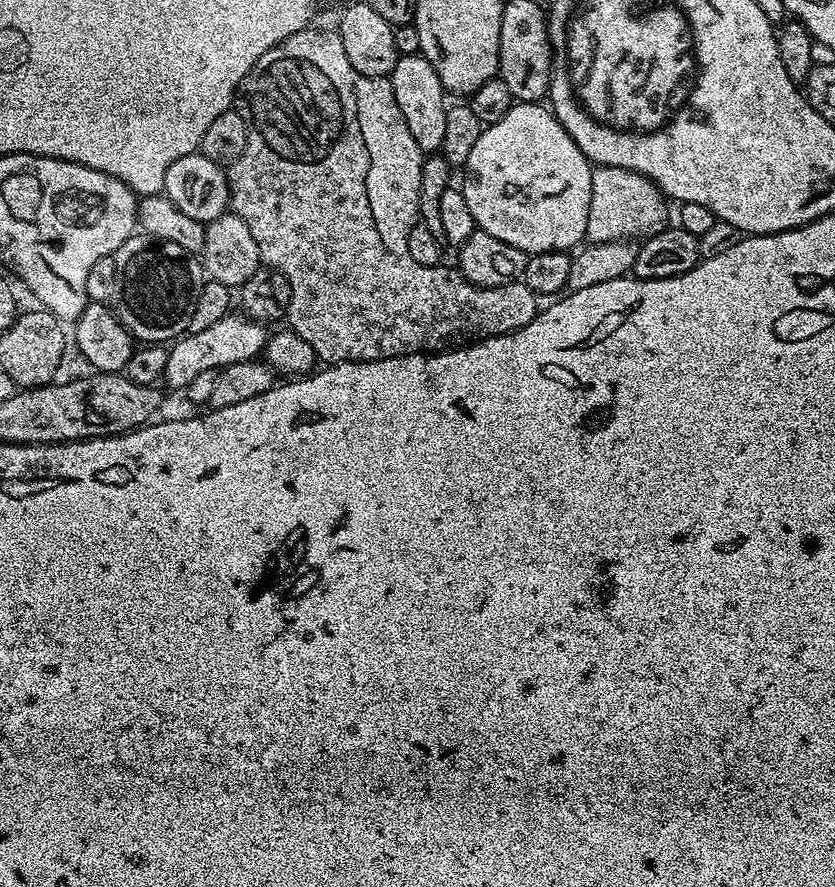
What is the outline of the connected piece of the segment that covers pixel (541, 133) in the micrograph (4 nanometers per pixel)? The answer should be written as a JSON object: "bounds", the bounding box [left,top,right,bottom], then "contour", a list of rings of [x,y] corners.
{"bounds":[462,103,593,256],"contour":[[[513,103],[498,122],[481,131],[466,165],[468,177],[462,183],[466,206],[474,214],[479,231],[494,234],[510,246],[527,252],[529,256],[547,252],[568,252],[588,235],[590,214],[590,182],[593,165],[578,150],[574,138],[558,122],[551,107],[543,103]]]}

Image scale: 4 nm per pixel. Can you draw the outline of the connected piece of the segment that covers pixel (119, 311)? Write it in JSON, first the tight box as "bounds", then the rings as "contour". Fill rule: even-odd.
{"bounds":[114,234,206,345],"contour":[[[134,234],[126,242],[122,242],[114,255],[118,266],[118,295],[114,300],[114,311],[133,337],[140,342],[163,345],[185,335],[190,326],[190,318],[194,318],[198,294],[206,283],[203,263],[195,255],[182,250],[178,242],[166,242],[143,234]]]}

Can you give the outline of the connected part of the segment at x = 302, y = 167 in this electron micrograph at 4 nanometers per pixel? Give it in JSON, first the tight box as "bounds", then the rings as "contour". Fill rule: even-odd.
{"bounds":[227,27,538,366],"contour":[[[316,27],[303,28],[298,34],[290,34],[290,38],[283,40],[278,46],[266,50],[266,54],[258,58],[250,74],[246,74],[246,78],[240,83],[238,111],[240,117],[249,124],[246,150],[242,150],[240,157],[227,169],[231,215],[240,216],[242,222],[250,226],[254,242],[258,242],[261,265],[278,270],[290,286],[287,327],[296,332],[298,338],[310,342],[317,361],[328,366],[345,364],[351,360],[385,360],[399,356],[446,352],[454,348],[463,348],[466,344],[476,344],[486,338],[522,330],[522,326],[534,319],[538,311],[538,297],[528,289],[527,284],[513,282],[479,288],[463,276],[459,267],[444,268],[445,266],[440,264],[422,266],[422,262],[414,262],[410,255],[408,235],[420,215],[419,192],[425,153],[420,151],[418,142],[414,142],[410,126],[406,126],[406,118],[402,118],[402,110],[398,110],[398,98],[394,98],[391,79],[358,74],[358,70],[350,66],[350,58],[346,58],[339,31],[327,32],[324,28]]]}

